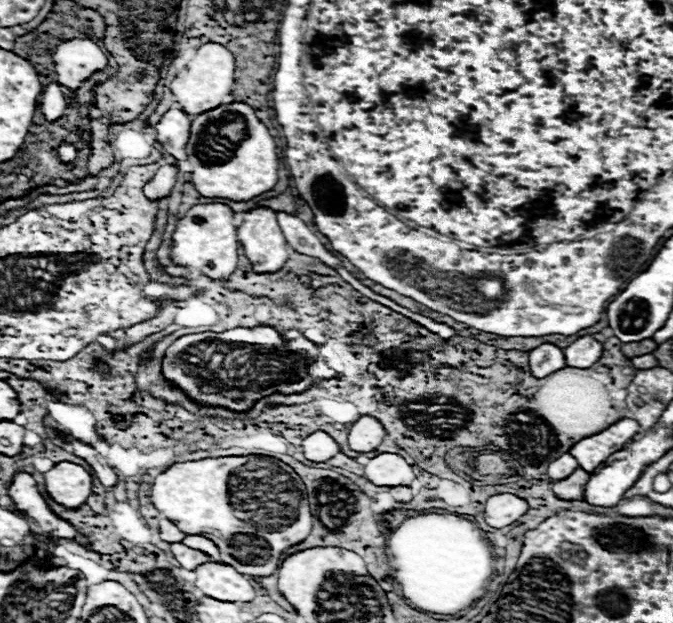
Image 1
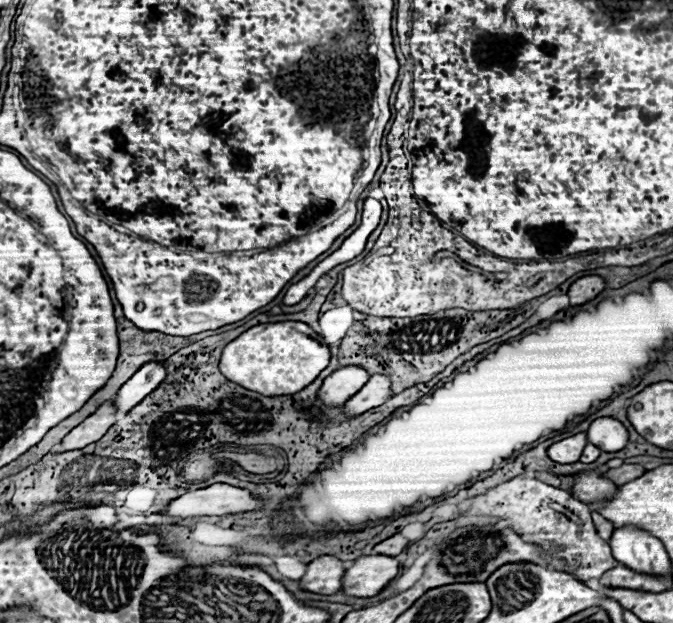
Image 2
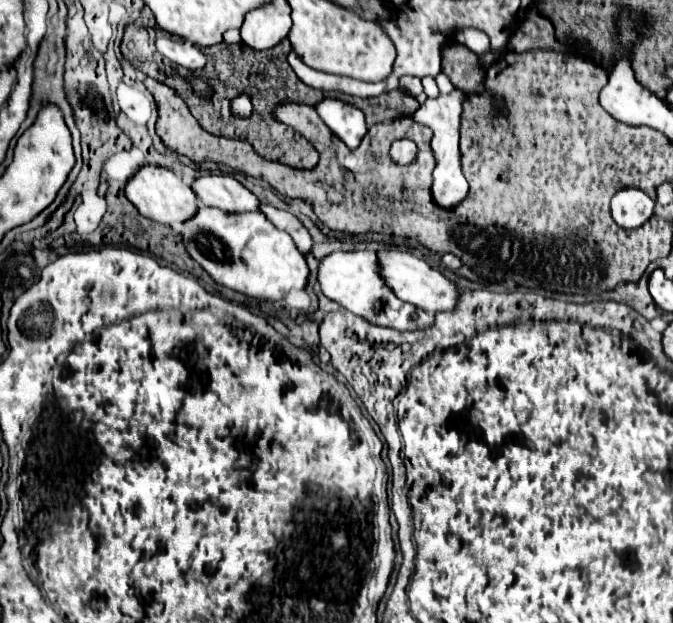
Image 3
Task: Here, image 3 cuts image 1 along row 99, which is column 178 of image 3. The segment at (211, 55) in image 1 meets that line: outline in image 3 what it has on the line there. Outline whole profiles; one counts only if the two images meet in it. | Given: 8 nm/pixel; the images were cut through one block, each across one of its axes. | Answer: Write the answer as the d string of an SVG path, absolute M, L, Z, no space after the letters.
M144 166L142 170L138 170L126 186L126 198L138 208L142 216L166 226L184 224L184 220L190 220L198 208L196 192L192 192L192 188L182 178L178 178L172 170L162 170L158 166Z

